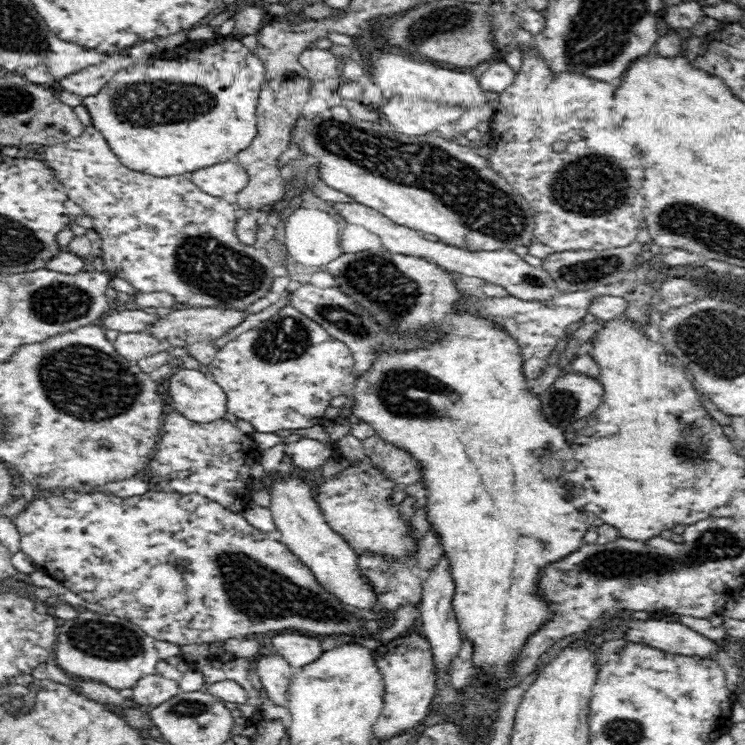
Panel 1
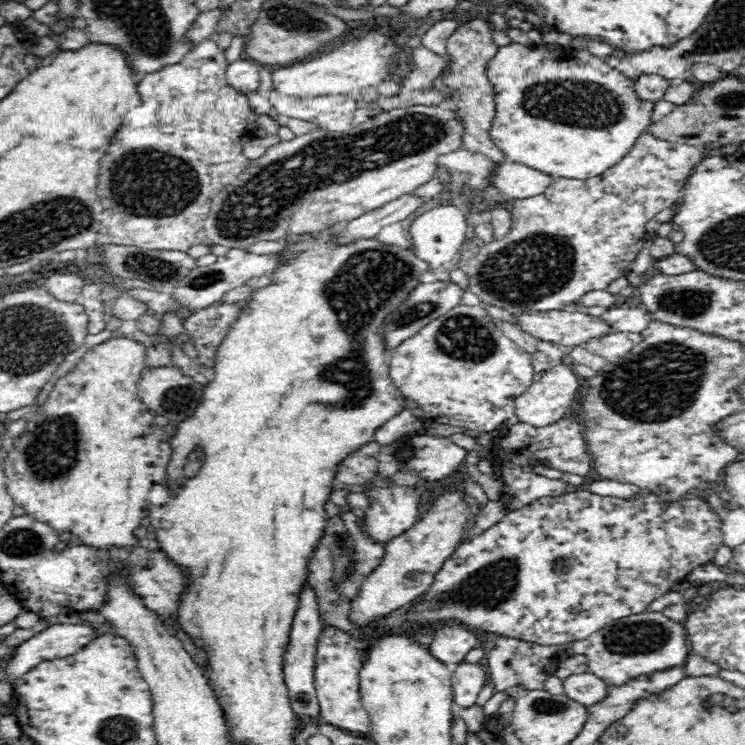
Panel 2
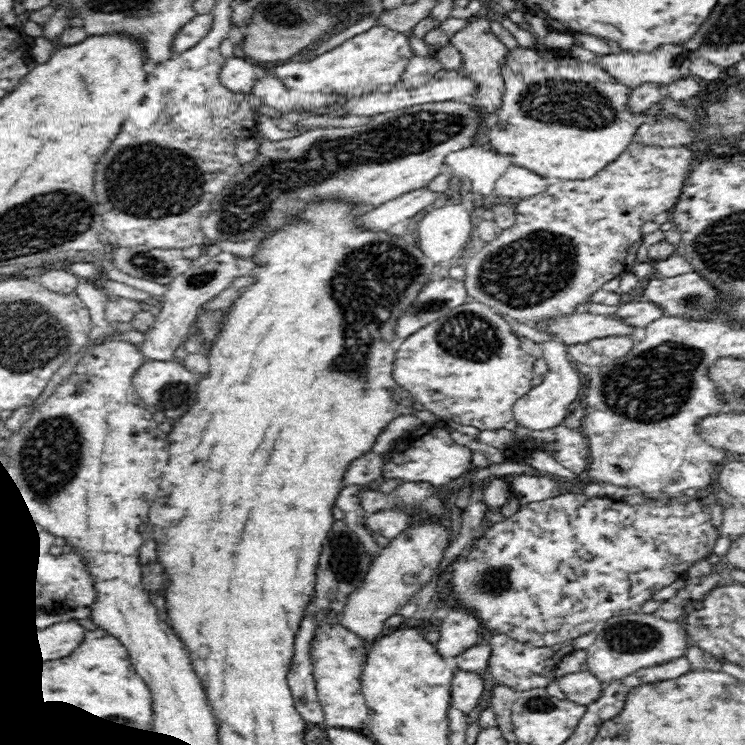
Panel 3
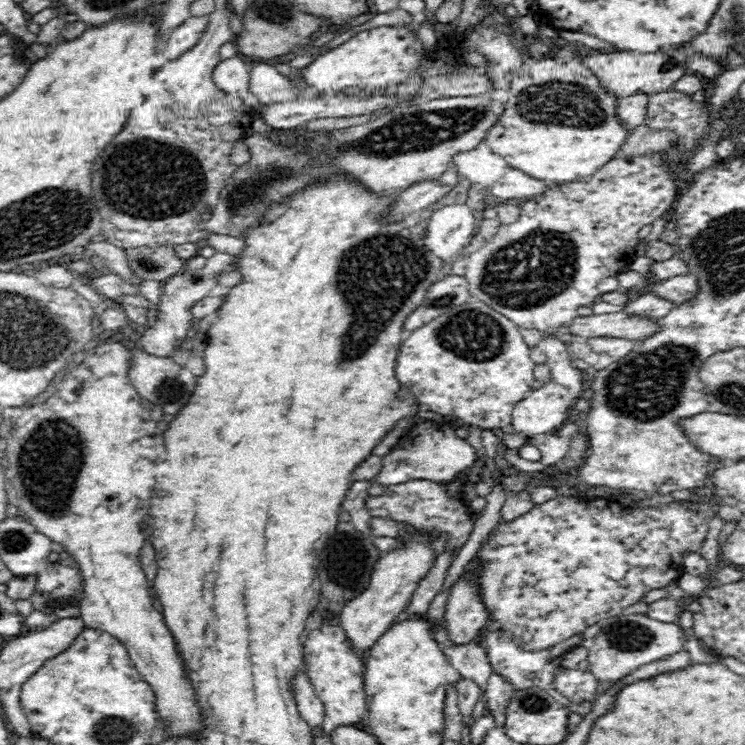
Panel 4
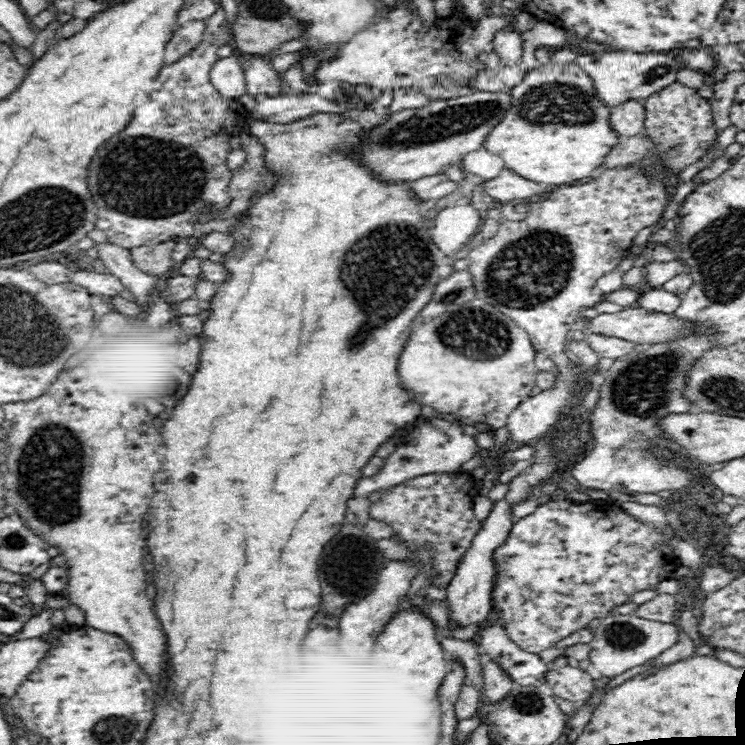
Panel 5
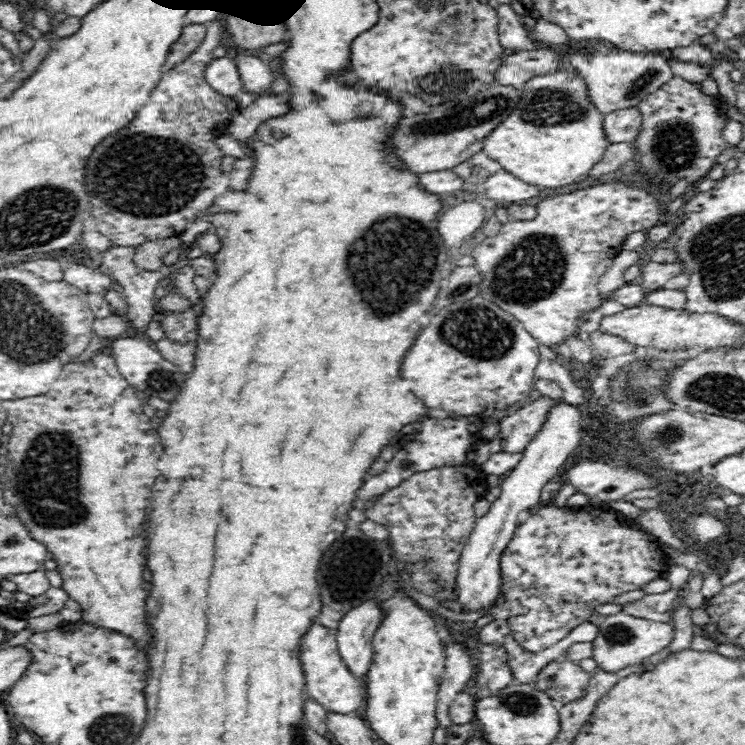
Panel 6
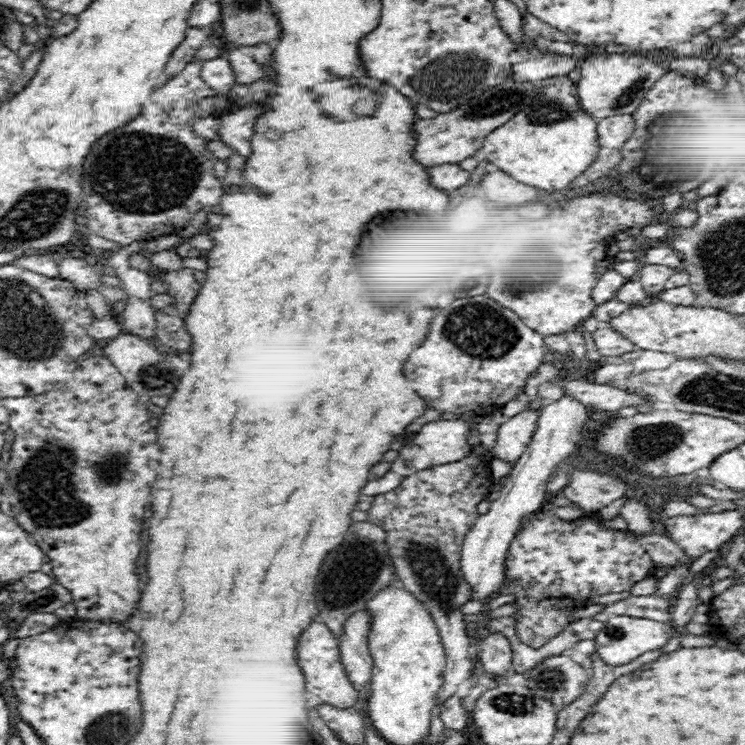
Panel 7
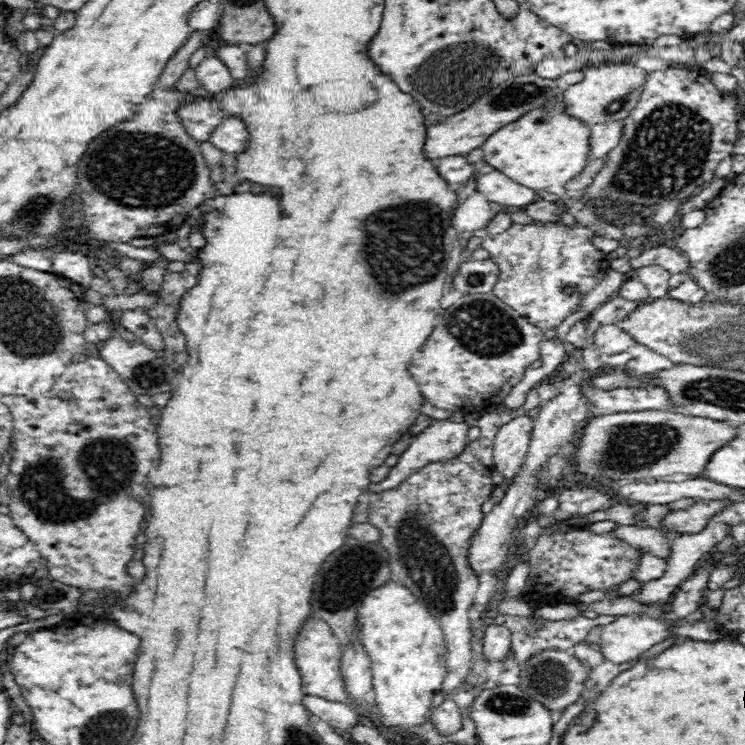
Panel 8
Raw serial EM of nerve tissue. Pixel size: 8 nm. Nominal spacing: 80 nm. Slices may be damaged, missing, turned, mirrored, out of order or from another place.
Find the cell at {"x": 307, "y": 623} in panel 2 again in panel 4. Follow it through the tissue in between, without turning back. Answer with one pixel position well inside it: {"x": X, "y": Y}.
{"x": 311, "y": 709}

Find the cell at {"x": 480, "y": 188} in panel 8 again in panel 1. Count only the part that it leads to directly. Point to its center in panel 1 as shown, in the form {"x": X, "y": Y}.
{"x": 228, "y": 178}

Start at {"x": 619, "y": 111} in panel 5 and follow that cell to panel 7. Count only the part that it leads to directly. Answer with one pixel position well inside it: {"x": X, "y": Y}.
{"x": 612, "y": 133}

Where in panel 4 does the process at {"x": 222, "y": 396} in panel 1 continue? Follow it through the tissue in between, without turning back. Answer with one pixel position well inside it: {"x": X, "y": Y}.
{"x": 539, "y": 271}

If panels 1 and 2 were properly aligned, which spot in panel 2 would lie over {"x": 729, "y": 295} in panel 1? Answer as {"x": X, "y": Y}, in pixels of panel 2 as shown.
{"x": 15, "y": 295}

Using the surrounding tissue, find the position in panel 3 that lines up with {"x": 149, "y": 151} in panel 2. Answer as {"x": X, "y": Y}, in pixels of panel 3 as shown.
{"x": 149, "y": 151}

